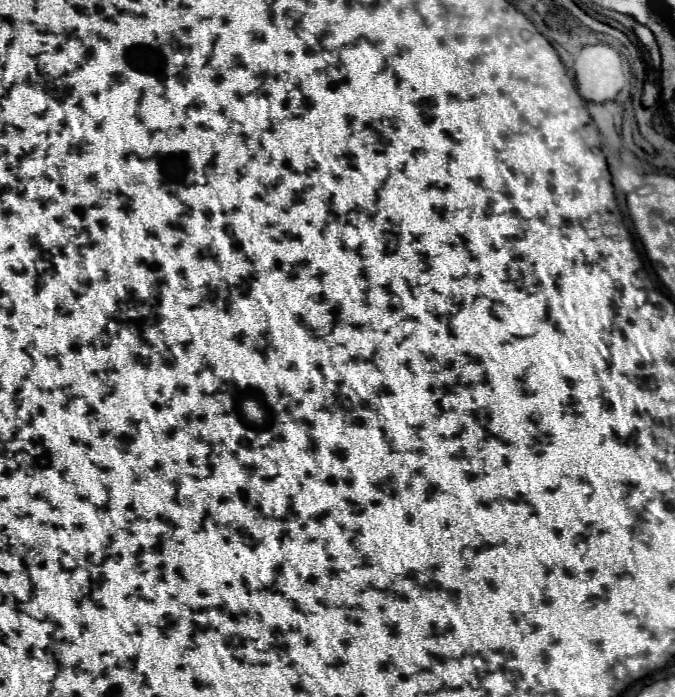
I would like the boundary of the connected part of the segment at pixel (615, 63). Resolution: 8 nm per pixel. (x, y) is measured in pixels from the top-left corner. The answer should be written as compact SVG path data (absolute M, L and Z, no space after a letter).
M608 44L584 46L574 60L578 94L588 102L608 102L624 86L620 54Z

